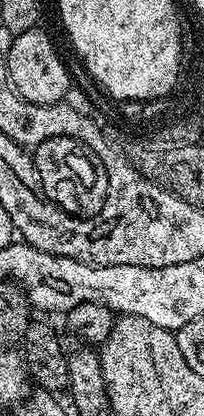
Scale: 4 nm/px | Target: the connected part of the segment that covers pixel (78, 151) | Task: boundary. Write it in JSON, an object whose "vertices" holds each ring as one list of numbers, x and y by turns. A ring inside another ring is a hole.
{"vertices":[[47,137,36,142,32,155,35,171,39,171,39,183,43,183,43,191,47,199,51,199,64,213,69,213,72,217,88,219,101,212,101,208,105,206,105,200,109,197,109,180,103,163,86,142,74,137]]}

